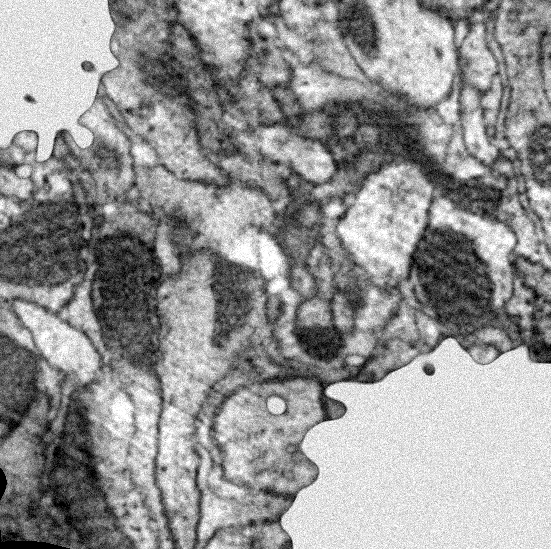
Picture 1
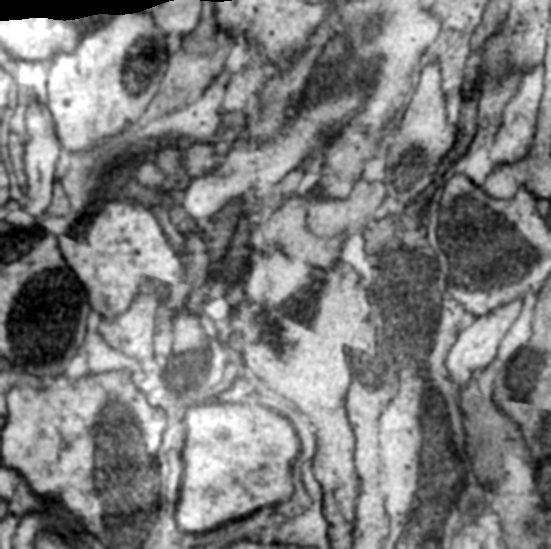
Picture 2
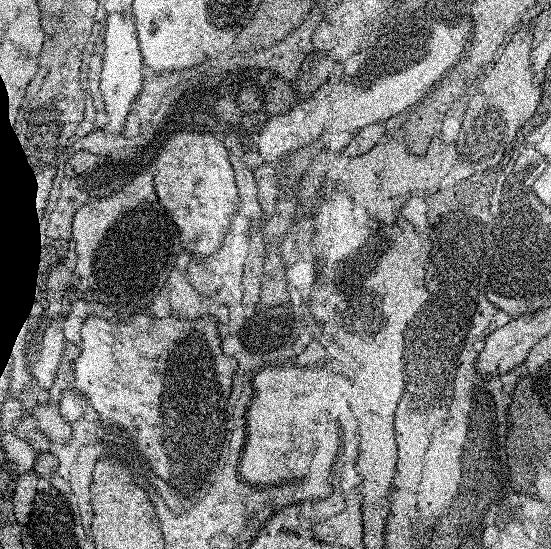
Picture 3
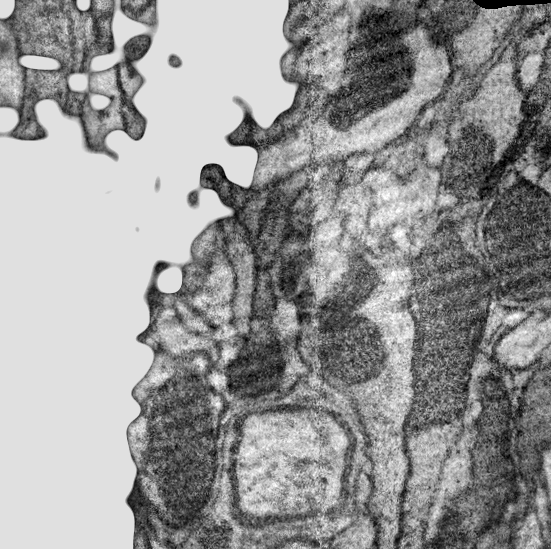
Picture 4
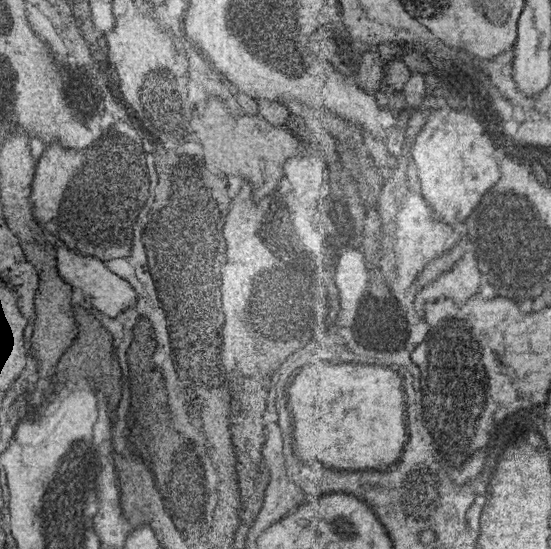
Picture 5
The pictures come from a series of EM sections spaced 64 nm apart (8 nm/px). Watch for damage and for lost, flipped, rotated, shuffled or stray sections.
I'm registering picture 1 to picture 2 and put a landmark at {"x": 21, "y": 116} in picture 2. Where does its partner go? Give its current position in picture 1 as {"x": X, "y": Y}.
{"x": 483, "y": 54}

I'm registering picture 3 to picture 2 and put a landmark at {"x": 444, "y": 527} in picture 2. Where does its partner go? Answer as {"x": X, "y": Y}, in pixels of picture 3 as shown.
{"x": 481, "y": 545}

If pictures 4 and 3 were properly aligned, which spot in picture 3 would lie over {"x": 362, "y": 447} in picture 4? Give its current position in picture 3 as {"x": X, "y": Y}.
{"x": 348, "y": 437}

